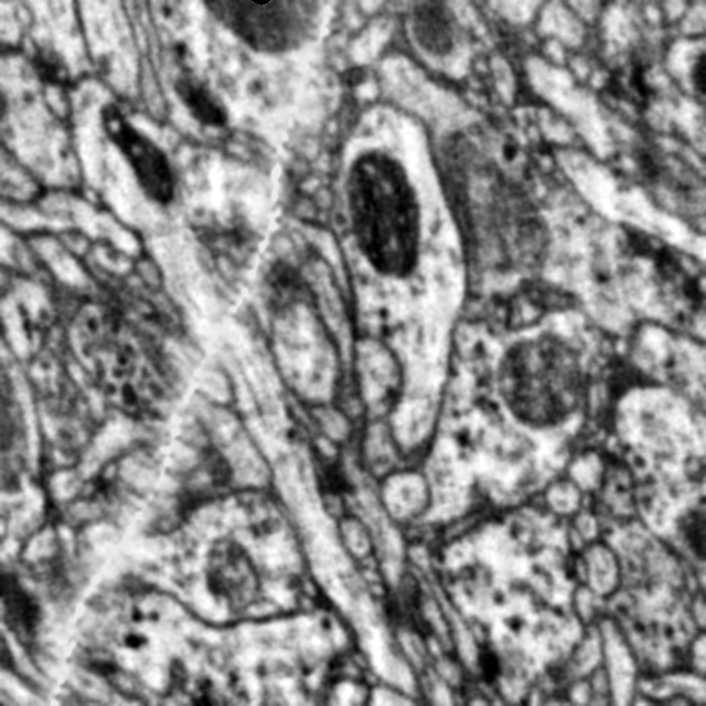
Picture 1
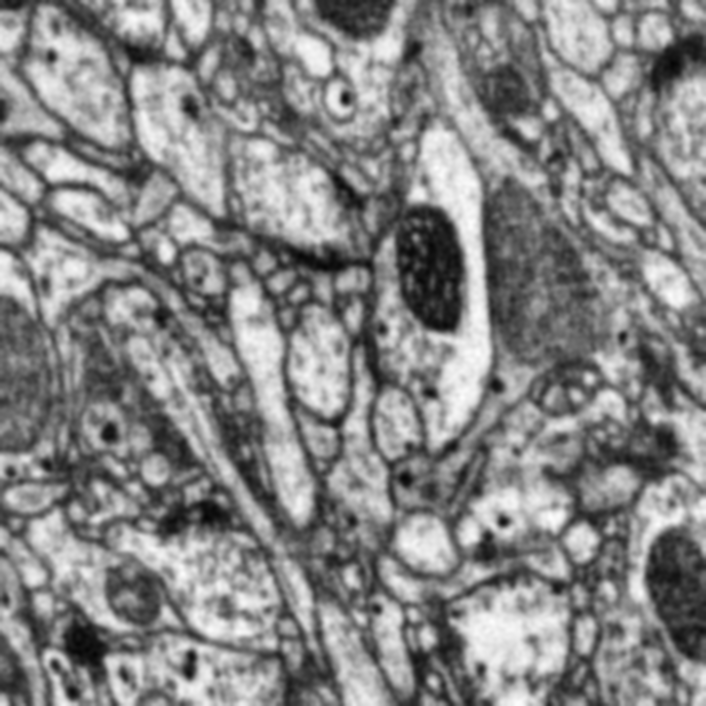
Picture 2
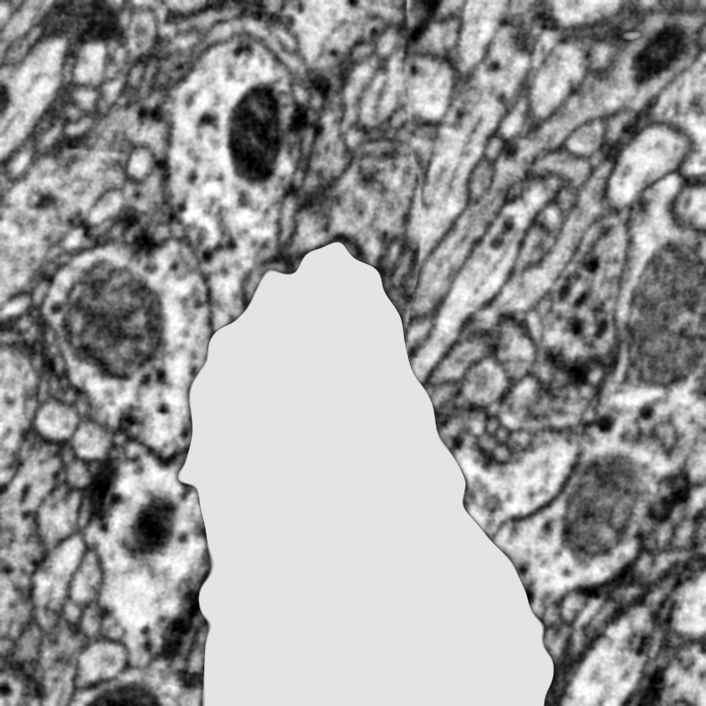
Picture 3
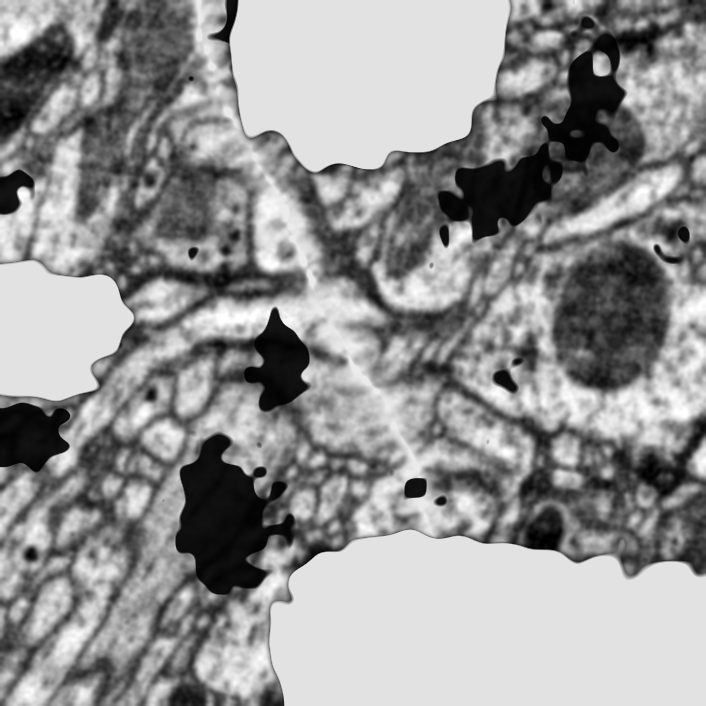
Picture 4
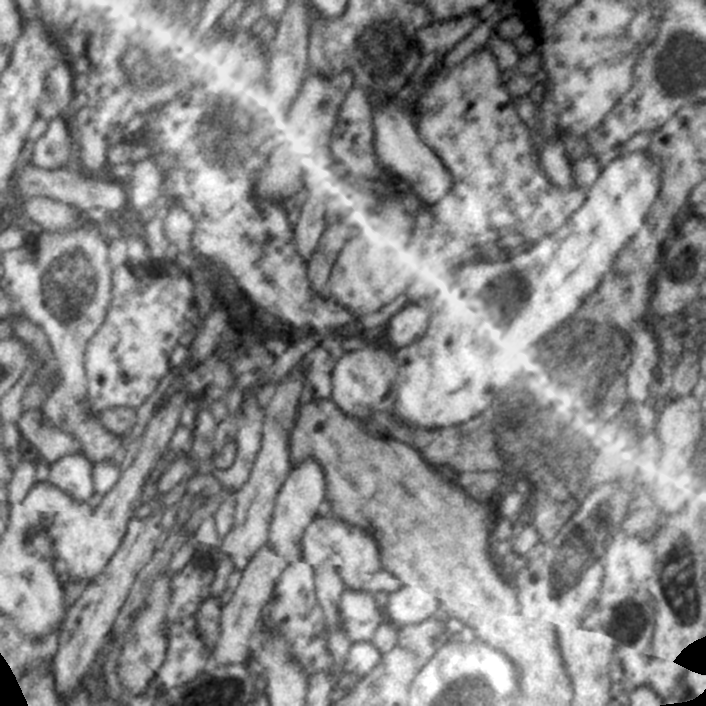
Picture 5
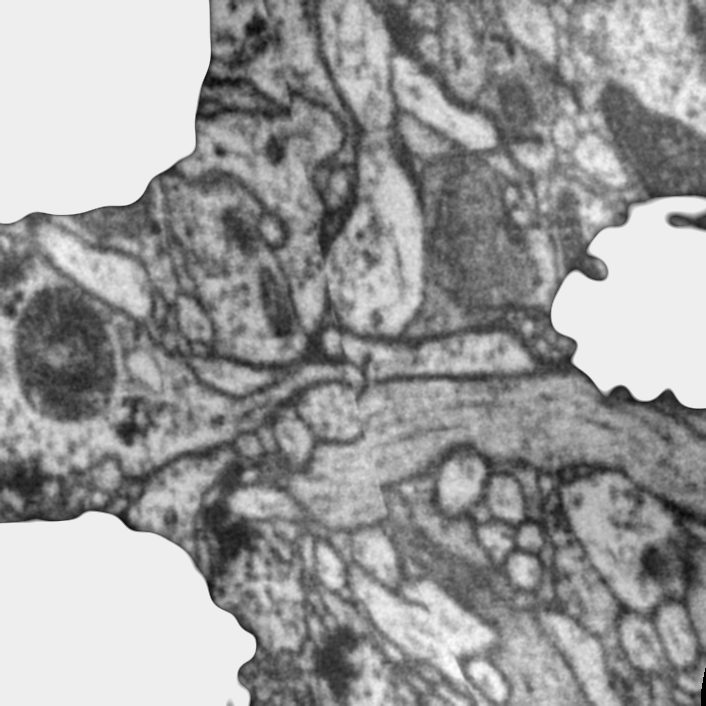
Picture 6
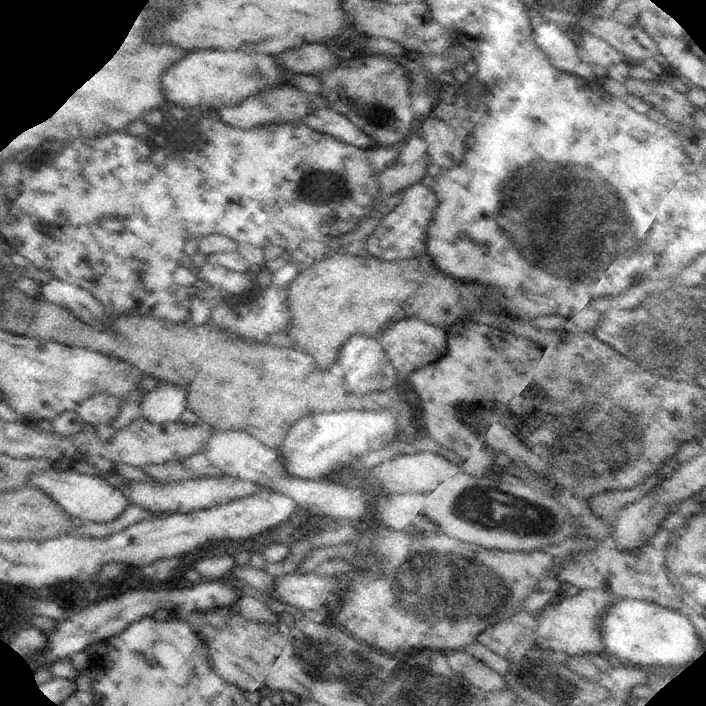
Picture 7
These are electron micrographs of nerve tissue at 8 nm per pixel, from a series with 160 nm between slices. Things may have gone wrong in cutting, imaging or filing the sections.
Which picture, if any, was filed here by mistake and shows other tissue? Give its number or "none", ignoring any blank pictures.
none

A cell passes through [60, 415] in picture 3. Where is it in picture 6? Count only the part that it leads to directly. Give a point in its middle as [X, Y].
[504, 498]

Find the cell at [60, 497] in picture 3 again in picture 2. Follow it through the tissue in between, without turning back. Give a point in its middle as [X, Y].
[586, 632]

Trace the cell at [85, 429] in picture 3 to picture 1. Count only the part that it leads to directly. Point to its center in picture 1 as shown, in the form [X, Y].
[564, 498]

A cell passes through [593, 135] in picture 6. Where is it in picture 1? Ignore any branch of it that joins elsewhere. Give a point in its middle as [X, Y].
[554, 130]

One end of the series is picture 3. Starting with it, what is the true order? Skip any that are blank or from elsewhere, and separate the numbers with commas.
3, 1, 2, 5, 6, 4, 7

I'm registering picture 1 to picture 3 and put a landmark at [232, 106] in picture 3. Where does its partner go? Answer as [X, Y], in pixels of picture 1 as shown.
[407, 182]

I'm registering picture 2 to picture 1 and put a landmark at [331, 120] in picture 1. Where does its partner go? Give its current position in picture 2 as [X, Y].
[397, 167]

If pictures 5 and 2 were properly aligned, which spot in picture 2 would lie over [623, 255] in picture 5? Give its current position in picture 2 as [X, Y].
[466, 138]

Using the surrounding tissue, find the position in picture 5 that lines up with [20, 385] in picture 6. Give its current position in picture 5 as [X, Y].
[186, 103]

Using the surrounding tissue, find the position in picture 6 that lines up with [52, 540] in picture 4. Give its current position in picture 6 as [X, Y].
[590, 595]

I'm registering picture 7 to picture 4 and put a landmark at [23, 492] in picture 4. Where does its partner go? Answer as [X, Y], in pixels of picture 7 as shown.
[5, 475]

